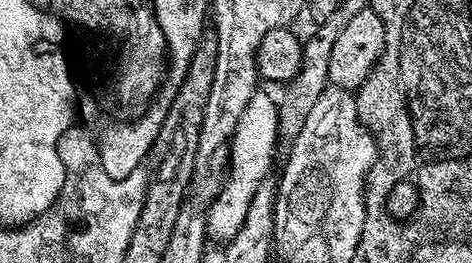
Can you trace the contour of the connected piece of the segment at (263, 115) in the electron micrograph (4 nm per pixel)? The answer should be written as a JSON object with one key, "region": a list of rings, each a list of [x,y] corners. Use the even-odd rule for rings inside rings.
{"region":[[[264,90],[255,93],[247,108],[244,108],[244,116],[241,121],[243,126],[235,131],[228,146],[228,151],[230,150],[228,177],[223,181],[222,189],[219,191],[219,199],[214,199],[207,212],[207,233],[211,237],[214,235],[216,239],[228,242],[243,226],[251,198],[255,194],[258,184],[265,181],[269,175],[267,173],[272,166],[278,116],[280,120],[280,108],[278,110],[275,102]],[[223,200],[224,207],[221,204]]]}

